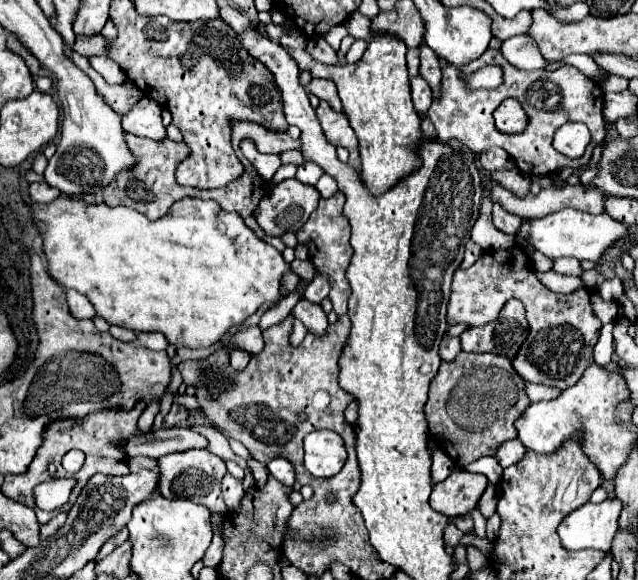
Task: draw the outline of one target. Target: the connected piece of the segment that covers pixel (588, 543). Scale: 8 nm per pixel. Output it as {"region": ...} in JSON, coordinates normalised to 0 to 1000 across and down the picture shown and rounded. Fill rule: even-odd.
{"region":[[[950,860],[937,871],[918,867],[897,881],[875,909],[881,940],[893,950],[937,947],[956,950],[962,919],[969,916],[969,891],[975,867],[969,860]]]}

